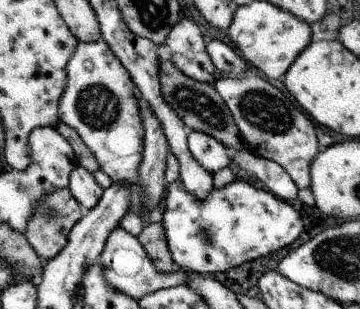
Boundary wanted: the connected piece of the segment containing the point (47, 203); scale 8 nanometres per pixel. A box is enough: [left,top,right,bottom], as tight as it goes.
[24,187,85,262]

